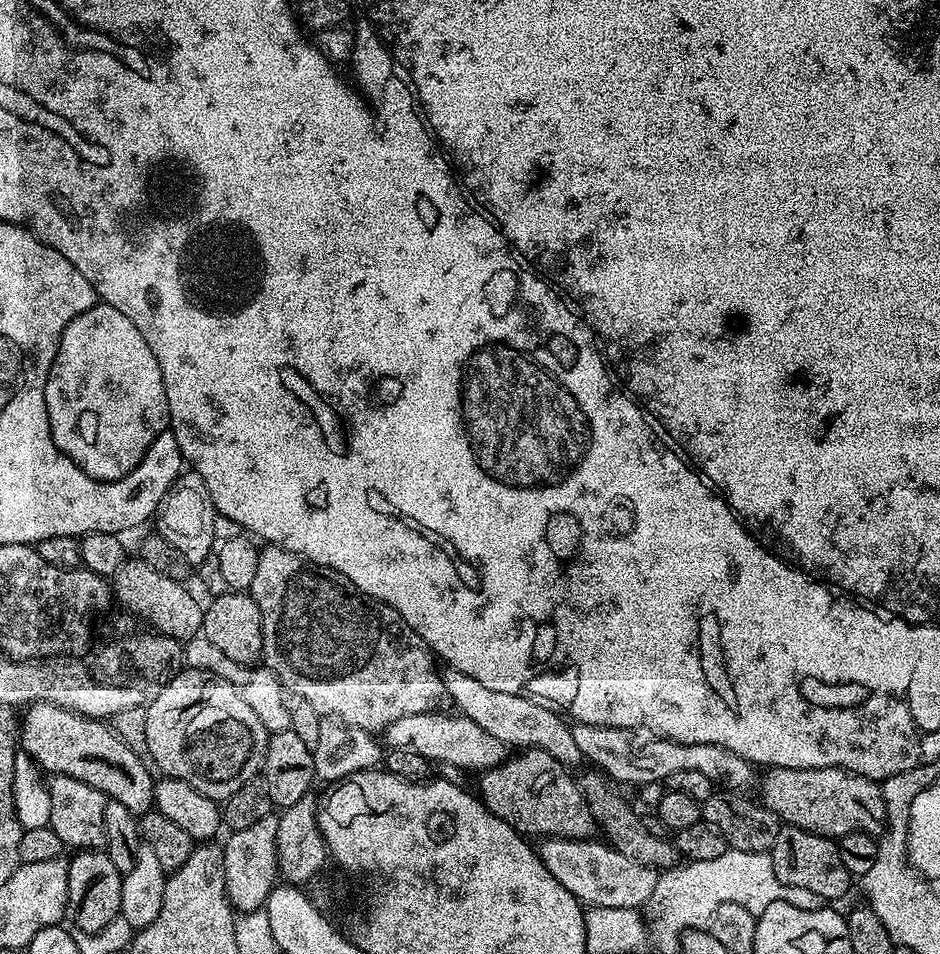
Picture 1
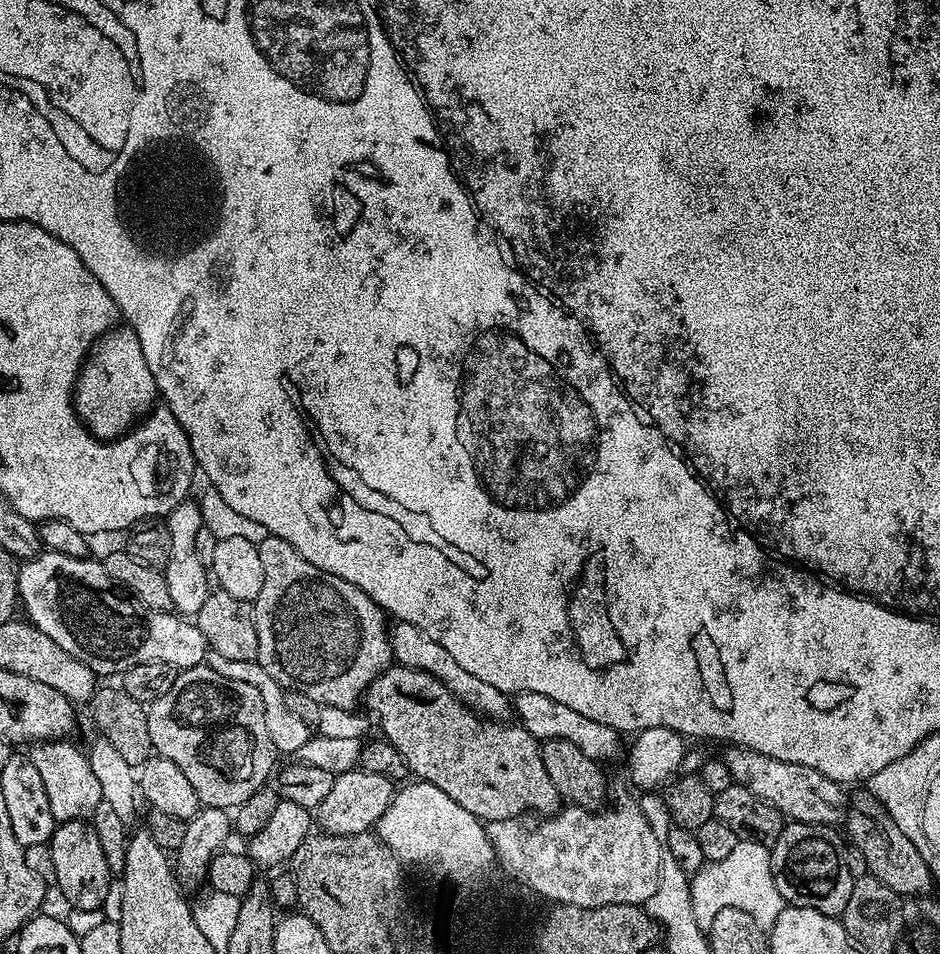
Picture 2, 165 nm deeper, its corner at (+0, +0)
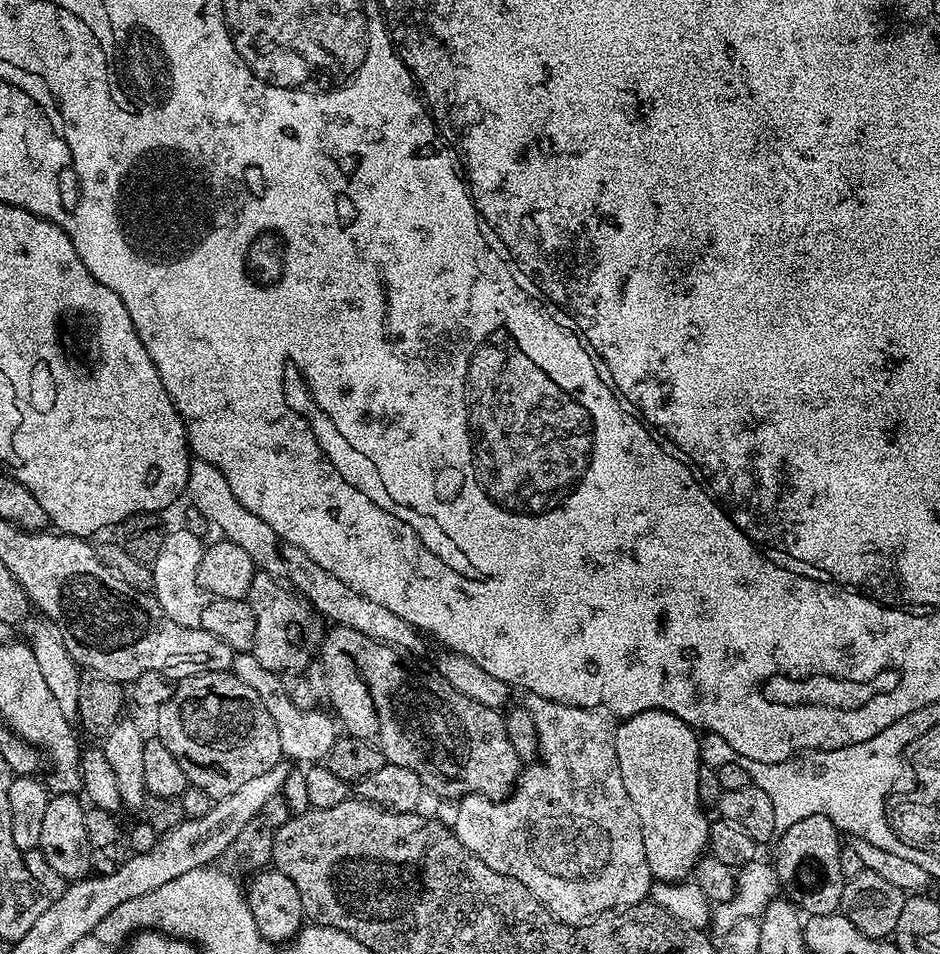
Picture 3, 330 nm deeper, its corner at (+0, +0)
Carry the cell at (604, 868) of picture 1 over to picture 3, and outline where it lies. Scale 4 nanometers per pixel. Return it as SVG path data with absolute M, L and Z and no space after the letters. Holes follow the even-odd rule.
M529 695L527 699L526 707L528 713L534 718L534 730L538 730L542 759L539 762L529 763L523 769L514 791L503 798L475 794L463 797L457 803L460 805L456 808L454 831L457 838L462 842L462 846L466 846L466 850L470 850L478 858L482 858L482 862L486 862L486 866L490 866L490 870L498 870L498 874L506 874L510 878L522 882L522 886L526 886L526 890L530 890L530 894L534 894L534 898L538 898L538 902L542 902L546 906L546 910L550 910L550 914L564 924L575 926L593 920L595 916L601 916L604 912L629 908L631 904L645 903L649 899L654 877L646 862L646 846L642 842L642 826L638 822L638 814L634 814L630 794L626 794L626 786L622 786L622 770L618 770L618 750L614 750L616 724L600 710L566 706L541 696Z

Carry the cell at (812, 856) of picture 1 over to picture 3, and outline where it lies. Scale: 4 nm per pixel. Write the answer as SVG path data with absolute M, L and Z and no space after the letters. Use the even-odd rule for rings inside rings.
M812 810L809 816L804 816L801 820L796 820L788 829L781 831L778 836L780 845L776 848L776 860L774 867L776 879L783 895L791 900L801 913L808 916L830 916L840 907L842 890L844 889L845 876L842 874L842 858L840 850L842 847L841 833L836 824L823 811Z

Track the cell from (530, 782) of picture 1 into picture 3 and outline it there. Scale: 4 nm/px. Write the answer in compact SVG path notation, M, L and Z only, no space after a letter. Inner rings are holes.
M341 624L325 631L318 660L324 663L324 684L328 687L331 711L343 731L378 746L387 763L414 770L431 795L433 792L436 796L455 798L473 794L503 798L513 791L522 775L522 761L510 744L504 716L497 709L466 698L466 694L454 690L435 670L423 672L420 668L407 668L400 664L402 656L396 649Z

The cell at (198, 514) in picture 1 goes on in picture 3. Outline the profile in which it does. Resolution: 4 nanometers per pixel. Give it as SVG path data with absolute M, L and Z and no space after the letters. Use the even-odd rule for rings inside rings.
M183 527L177 532L169 531L162 542L162 550L158 550L158 558L150 565L152 570L152 592L162 606L166 618L174 618L178 626L199 628L202 622L202 610L206 603L206 594L200 589L198 582L198 562L202 562L205 541L190 534Z

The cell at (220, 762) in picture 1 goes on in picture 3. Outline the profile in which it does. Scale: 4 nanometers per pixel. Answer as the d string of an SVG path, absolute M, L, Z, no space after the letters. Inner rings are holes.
M231 671L199 672L196 676L185 676L173 687L170 702L155 709L155 735L178 758L178 766L186 774L189 785L213 798L226 794L234 794L238 786L246 786L250 778L258 778L266 770L281 763L282 753L278 742L278 726L274 726L274 718L270 718L270 710L262 706L262 698L246 686Z

